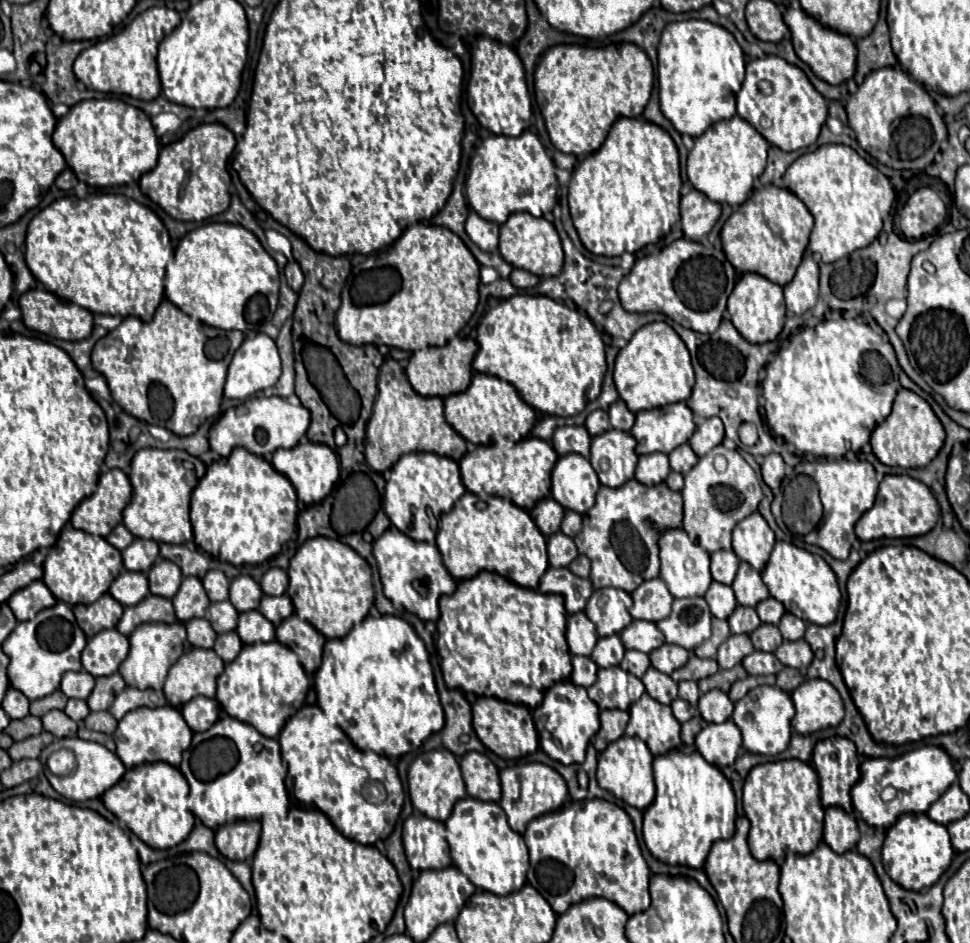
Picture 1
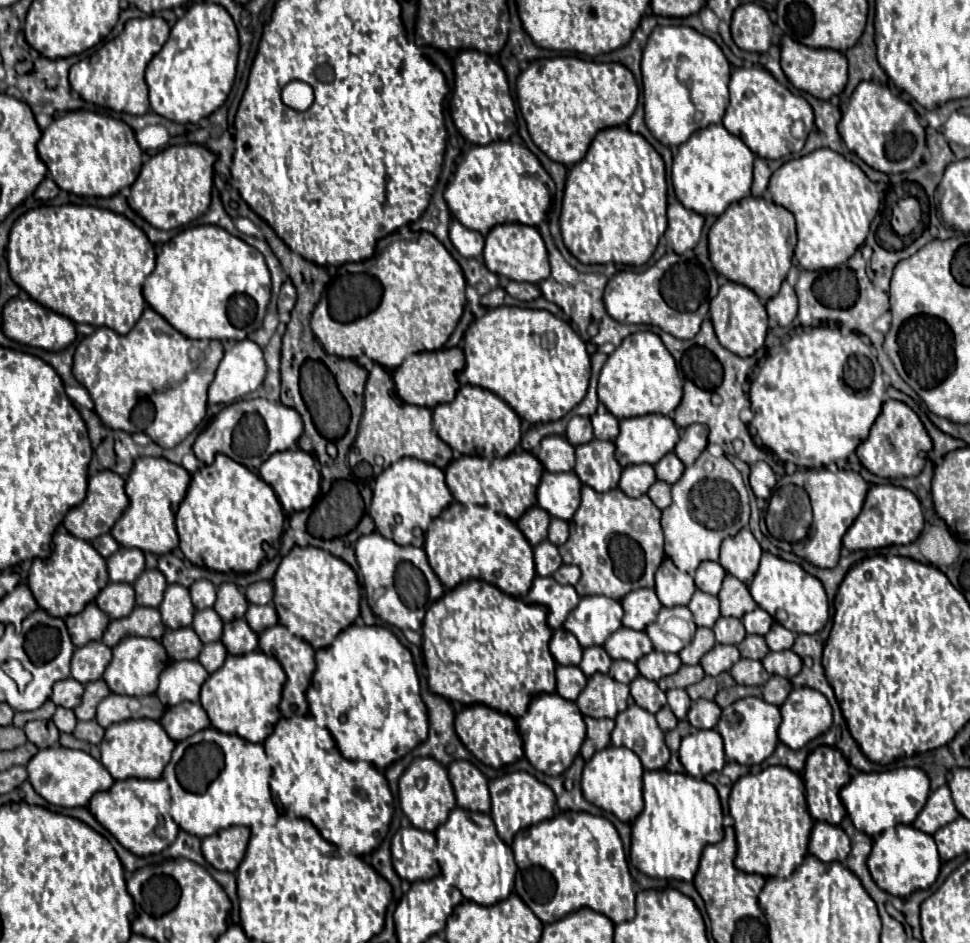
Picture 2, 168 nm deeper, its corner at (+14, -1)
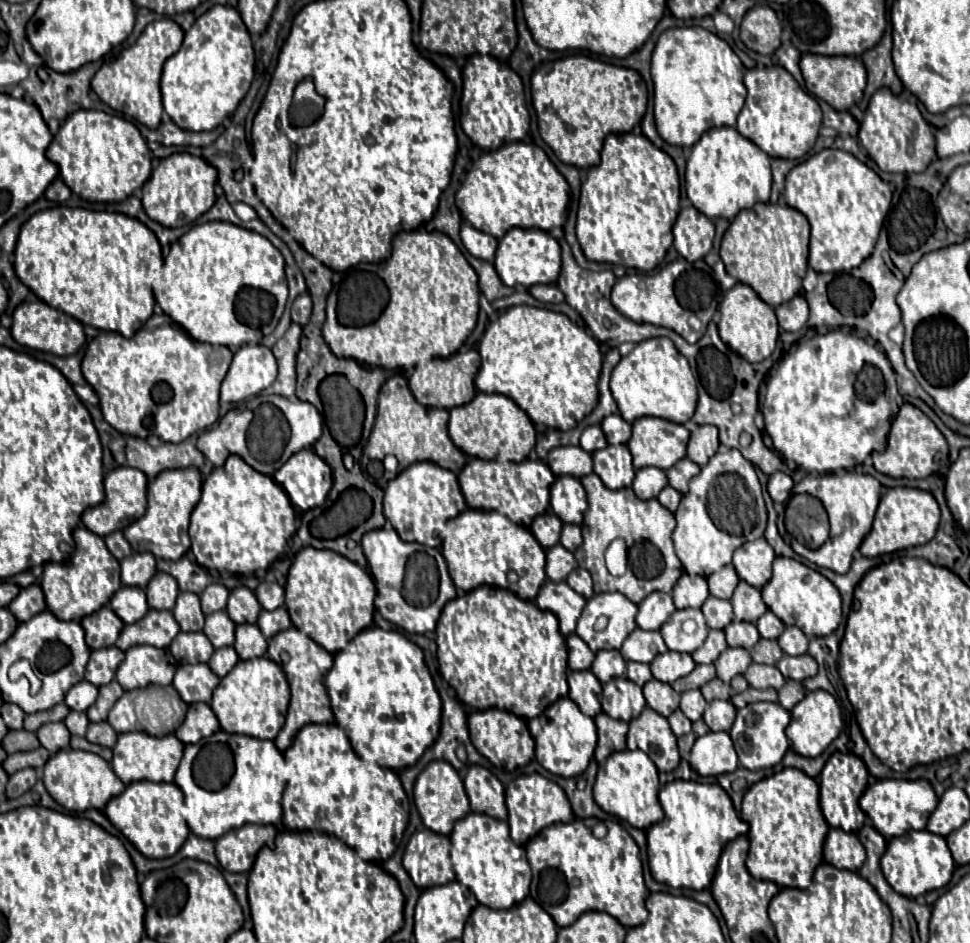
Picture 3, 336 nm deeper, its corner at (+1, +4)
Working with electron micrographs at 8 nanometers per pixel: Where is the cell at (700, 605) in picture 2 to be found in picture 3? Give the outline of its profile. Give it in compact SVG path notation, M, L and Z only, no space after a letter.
M713 595L707 597L707 601L701 607L707 627L709 629L725 629L733 621L733 609L731 603L725 599L715 599Z

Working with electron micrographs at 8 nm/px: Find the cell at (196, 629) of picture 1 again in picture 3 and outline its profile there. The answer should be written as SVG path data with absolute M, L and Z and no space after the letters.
M179 633L169 645L171 655L179 665L207 663L213 655L213 647L203 633Z

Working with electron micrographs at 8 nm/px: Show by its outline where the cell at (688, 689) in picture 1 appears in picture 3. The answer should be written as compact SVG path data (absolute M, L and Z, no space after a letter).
M685 691L681 693L681 711L689 721L699 721L703 717L703 711L707 707L707 701L703 699L701 691Z

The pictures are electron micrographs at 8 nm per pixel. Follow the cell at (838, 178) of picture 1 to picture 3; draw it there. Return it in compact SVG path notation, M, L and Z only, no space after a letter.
M823 149L793 167L783 195L785 203L801 211L809 221L808 265L817 273L841 273L861 265L873 253L891 207L889 185L857 157L839 149Z

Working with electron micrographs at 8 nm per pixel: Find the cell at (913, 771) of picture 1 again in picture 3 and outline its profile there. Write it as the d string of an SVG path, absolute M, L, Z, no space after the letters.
M885 779L885 781L877 781L875 785L867 787L859 805L867 813L867 817L871 819L873 827L883 837L899 837L911 829L917 829L917 831L925 829L929 815L937 807L937 795L933 793L931 785L925 779L919 779L919 781Z

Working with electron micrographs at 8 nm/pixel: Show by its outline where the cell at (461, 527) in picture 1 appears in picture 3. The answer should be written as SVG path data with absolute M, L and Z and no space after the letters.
M467 509L447 521L441 553L449 565L449 575L457 589L471 591L479 585L491 585L515 593L523 601L533 601L545 583L546 553L529 529L513 525L499 511Z

